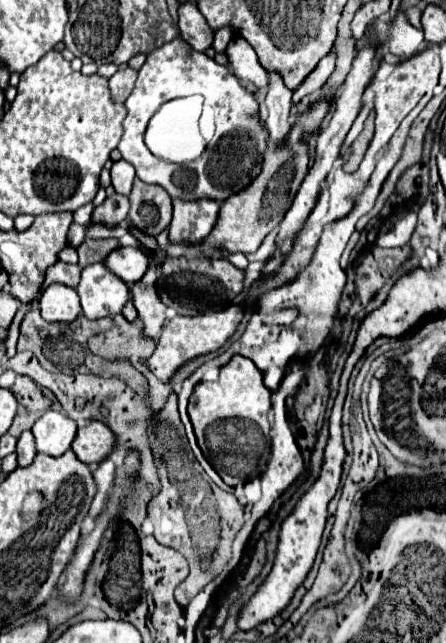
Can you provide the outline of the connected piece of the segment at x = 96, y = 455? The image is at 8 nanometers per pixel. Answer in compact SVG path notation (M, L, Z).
M91 419L89 425L77 429L71 449L79 461L89 465L99 463L103 457L107 457L113 451L113 445L115 445L113 431L105 423Z

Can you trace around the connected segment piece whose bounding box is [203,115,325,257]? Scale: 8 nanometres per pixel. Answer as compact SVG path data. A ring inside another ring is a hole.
M297 115L295 125L287 135L287 143L283 143L283 147L275 147L273 143L269 143L267 151L263 153L261 173L251 181L251 185L221 203L217 225L203 243L203 251L207 257L221 257L219 253L213 253L213 249L217 247L225 247L231 253L241 251L245 255L259 249L261 241L283 221L283 215L289 211L309 171L309 137L317 137L323 127L325 123L321 121L303 119L303 115Z

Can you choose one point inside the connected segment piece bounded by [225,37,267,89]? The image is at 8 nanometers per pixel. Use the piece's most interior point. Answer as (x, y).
(242, 59)

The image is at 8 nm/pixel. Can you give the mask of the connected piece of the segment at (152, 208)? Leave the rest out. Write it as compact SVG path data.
M135 179L129 193L129 221L147 235L159 235L171 223L171 197L159 187Z

